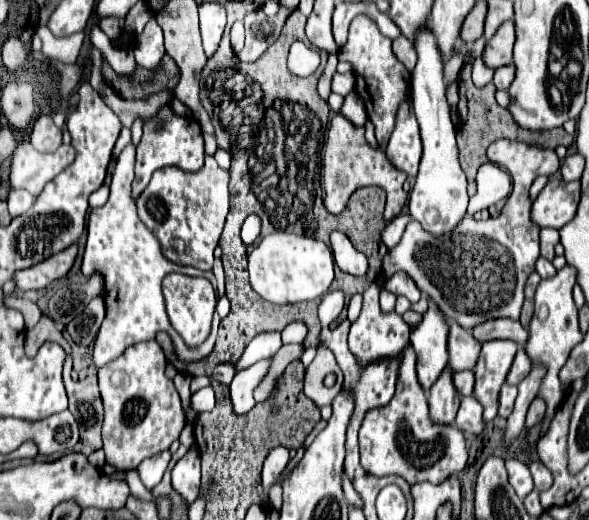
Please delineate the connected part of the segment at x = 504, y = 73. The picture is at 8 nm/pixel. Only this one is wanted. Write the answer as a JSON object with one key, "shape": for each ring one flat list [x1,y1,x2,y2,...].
{"shape":[[503,66,503,68,497,68,495,70,495,78,493,78,493,84,499,88,499,90,507,90,511,86,511,82,515,80,515,66]]}

